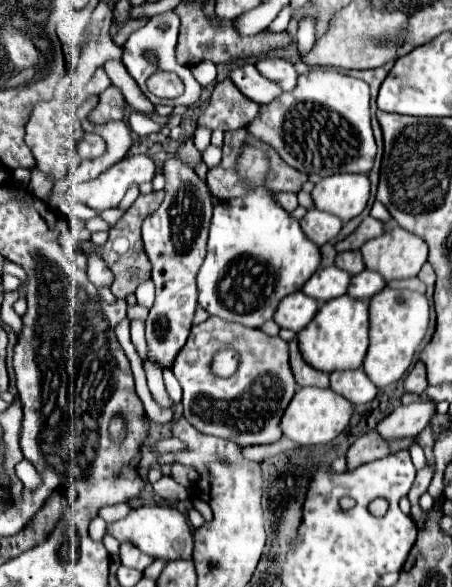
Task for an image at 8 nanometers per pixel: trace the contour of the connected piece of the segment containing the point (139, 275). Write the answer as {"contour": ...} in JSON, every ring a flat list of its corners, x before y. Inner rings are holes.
{"contour":[[161,190,161,192,151,192,147,196,139,196,133,202,133,206,121,216,121,220,109,230,109,242,105,242,101,252,103,252,103,260,107,262,109,270,115,276,113,286,111,286,111,292,115,294,115,298,125,298,129,292,135,292,135,288,151,276,151,264,145,256,143,242,141,242,141,222,145,220,147,214,151,214,161,204,163,194,165,192]]}

